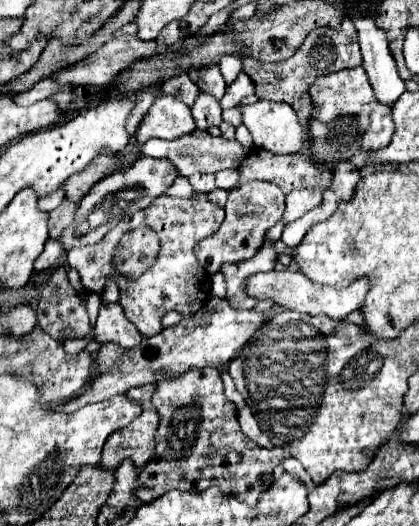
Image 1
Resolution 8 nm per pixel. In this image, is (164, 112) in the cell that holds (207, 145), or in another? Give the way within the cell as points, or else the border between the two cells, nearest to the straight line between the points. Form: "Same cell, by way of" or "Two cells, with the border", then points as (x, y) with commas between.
Two cells, with the border (140, 145), (144, 144), (144, 141), (150, 140), (151, 138), (176, 140), (179, 139), (181, 136), (186, 136), (187, 134), (194, 132), (196, 129)

